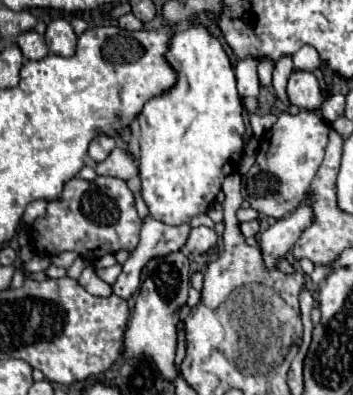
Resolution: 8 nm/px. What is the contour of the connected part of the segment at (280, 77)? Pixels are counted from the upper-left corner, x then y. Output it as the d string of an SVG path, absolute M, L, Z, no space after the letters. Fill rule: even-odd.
M290 56L280 58L280 60L276 62L276 68L274 68L274 82L272 82L272 86L274 86L276 94L278 94L278 98L290 106L290 112L292 112L292 114L296 114L298 108L292 106L292 104L288 102L288 96L286 96L286 80L288 80L292 68L294 68L294 66L292 66L292 58L290 58Z

